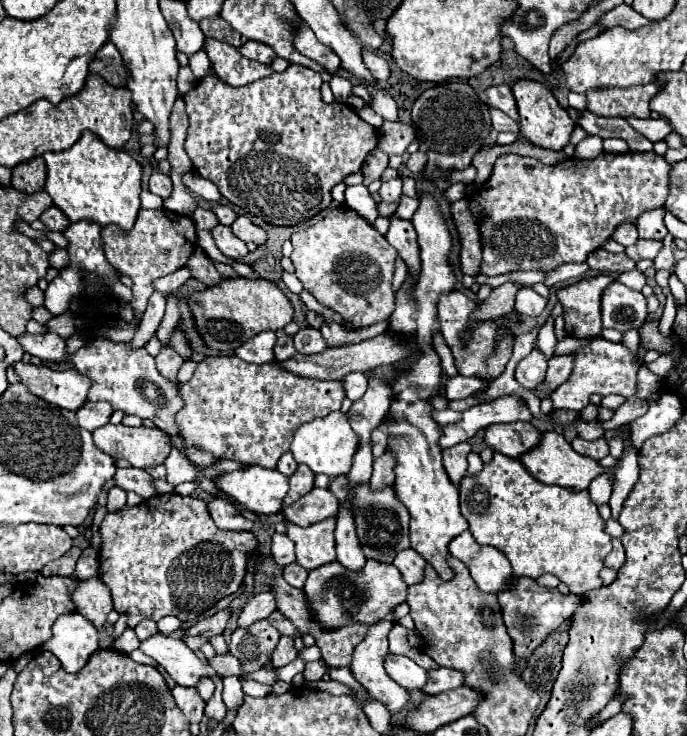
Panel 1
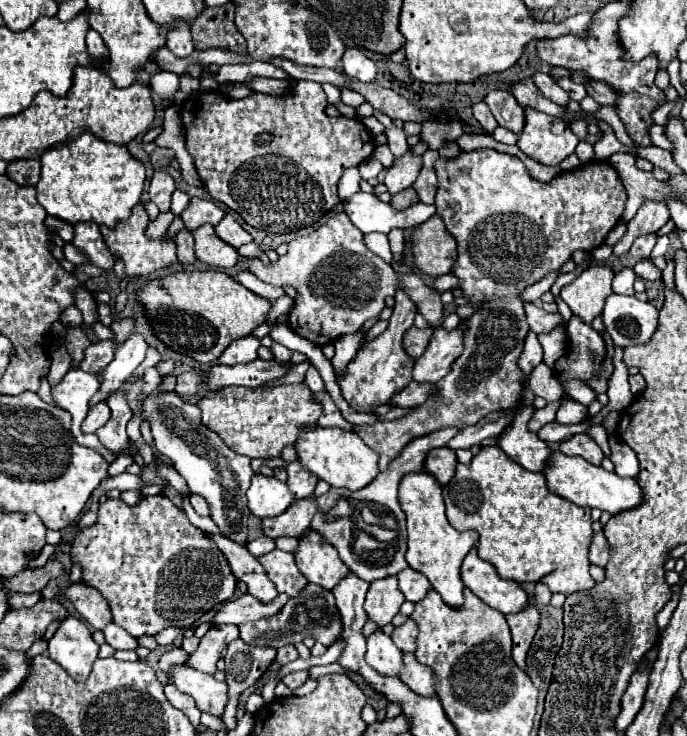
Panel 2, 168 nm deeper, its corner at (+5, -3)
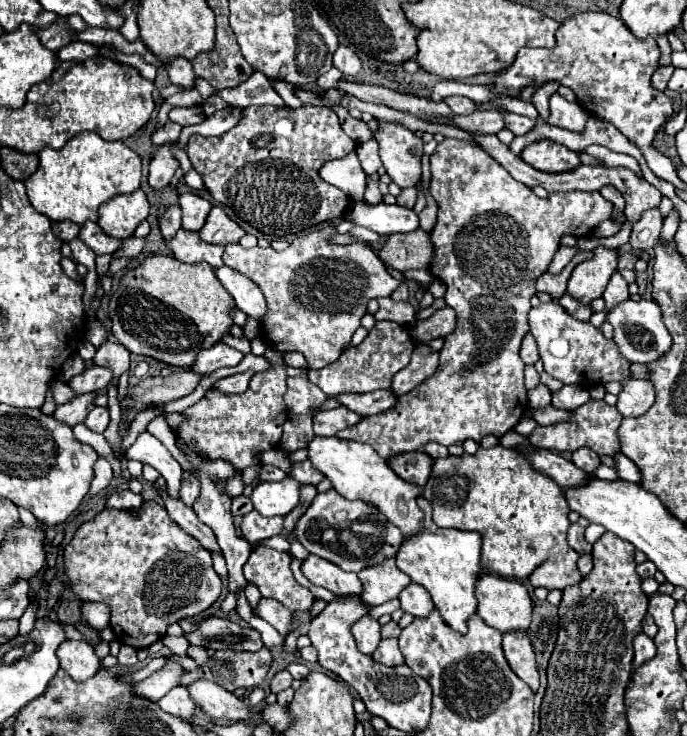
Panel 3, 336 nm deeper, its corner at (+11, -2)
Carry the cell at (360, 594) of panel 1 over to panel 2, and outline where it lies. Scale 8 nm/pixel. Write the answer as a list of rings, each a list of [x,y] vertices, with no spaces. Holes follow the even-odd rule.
[[[309,582],[307,588],[303,588],[299,596],[289,598],[289,602],[275,616],[267,616],[263,620],[241,624],[239,638],[253,646],[273,646],[273,648],[295,644],[295,642],[301,642],[303,638],[315,638],[317,642],[325,646],[331,646],[339,638],[341,630],[343,630],[343,622],[339,620],[339,610],[335,608],[335,598],[331,590],[319,588],[319,584]]]

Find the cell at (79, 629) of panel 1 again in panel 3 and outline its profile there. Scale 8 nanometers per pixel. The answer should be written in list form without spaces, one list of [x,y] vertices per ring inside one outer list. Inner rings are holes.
[[[85,641],[61,643],[57,649],[57,657],[61,661],[61,669],[65,669],[75,681],[87,681],[101,667],[93,647]]]

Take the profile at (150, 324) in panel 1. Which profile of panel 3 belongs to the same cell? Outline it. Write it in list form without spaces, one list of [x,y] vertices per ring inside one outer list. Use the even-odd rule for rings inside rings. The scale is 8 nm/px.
[[[89,393],[89,395],[79,395],[75,399],[71,399],[69,403],[65,405],[59,405],[53,413],[53,417],[69,427],[75,427],[77,423],[83,423],[87,413],[93,409],[93,399],[95,399],[95,393]]]

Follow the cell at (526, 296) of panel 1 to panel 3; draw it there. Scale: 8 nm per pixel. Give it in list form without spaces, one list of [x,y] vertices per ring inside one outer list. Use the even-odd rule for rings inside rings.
[[[555,301],[541,303],[529,311],[529,327],[539,345],[539,355],[545,371],[565,385],[581,383],[585,387],[605,385],[611,381],[623,381],[631,377],[631,363],[617,351],[613,339],[605,339],[601,329],[593,327],[589,321],[579,321],[571,317]]]

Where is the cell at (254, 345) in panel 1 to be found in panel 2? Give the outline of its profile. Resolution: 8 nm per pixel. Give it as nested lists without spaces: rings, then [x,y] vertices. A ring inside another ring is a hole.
[[[245,336],[245,338],[239,338],[235,340],[233,344],[227,346],[227,350],[221,354],[219,362],[221,364],[245,364],[245,362],[251,362],[251,360],[257,360],[257,350],[261,346],[261,340],[255,338],[255,336]]]

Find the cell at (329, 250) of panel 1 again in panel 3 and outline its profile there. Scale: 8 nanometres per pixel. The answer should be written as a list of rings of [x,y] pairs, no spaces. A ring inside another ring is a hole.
[[[327,227],[323,231],[313,231],[305,237],[299,237],[285,251],[275,251],[273,247],[245,249],[239,243],[233,243],[225,247],[223,255],[227,267],[249,277],[265,295],[267,315],[261,321],[263,343],[281,353],[303,353],[309,369],[321,369],[337,361],[339,355],[351,345],[353,333],[361,327],[361,317],[367,313],[367,303],[375,297],[389,297],[399,287],[399,281],[387,273],[383,261],[365,243],[331,245],[327,243],[329,235],[335,235],[335,227]]]

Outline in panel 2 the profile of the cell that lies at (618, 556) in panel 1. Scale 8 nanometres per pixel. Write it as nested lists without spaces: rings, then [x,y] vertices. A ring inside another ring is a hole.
[[[597,532],[597,534],[593,536],[591,550],[589,550],[589,560],[591,560],[591,564],[603,568],[603,566],[607,564],[607,560],[609,560],[609,554],[611,554],[611,548],[609,548],[609,544],[607,544],[605,534],[603,534],[603,532]]]

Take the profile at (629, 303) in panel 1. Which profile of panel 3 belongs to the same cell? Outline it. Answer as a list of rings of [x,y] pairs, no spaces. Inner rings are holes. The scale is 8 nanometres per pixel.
[[[623,301],[621,305],[617,305],[607,321],[613,325],[615,329],[615,343],[619,347],[619,351],[623,353],[625,359],[629,359],[631,363],[643,363],[649,365],[653,361],[657,361],[661,355],[665,355],[671,347],[671,337],[669,331],[661,319],[661,309],[657,307],[655,301]]]

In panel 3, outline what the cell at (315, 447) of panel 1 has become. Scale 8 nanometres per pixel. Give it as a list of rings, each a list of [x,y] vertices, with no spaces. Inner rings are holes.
[[[313,437],[307,449],[313,465],[333,483],[339,495],[349,501],[361,499],[365,503],[371,503],[371,507],[381,511],[387,521],[399,527],[403,539],[409,539],[421,531],[423,511],[417,507],[417,497],[421,495],[421,489],[413,483],[399,479],[385,463],[385,459],[373,451],[373,447],[369,447],[367,443],[343,441],[337,437]]]

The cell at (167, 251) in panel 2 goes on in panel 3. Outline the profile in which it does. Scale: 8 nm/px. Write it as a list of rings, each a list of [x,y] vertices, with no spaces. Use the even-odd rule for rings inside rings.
[[[141,189],[133,195],[117,195],[109,199],[109,203],[101,205],[99,211],[99,227],[113,235],[115,239],[127,239],[133,235],[137,225],[145,221],[149,215],[149,201]]]

